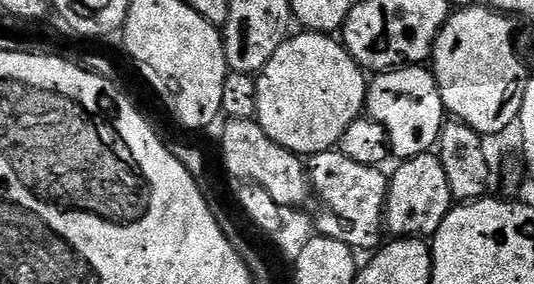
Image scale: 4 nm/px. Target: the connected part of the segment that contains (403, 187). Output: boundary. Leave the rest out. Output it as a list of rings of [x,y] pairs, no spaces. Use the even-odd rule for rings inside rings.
[[[429,151],[401,160],[388,179],[388,198],[384,207],[384,228],[393,238],[419,237],[431,239],[442,227],[442,219],[454,208],[450,182],[446,179],[439,156]]]

